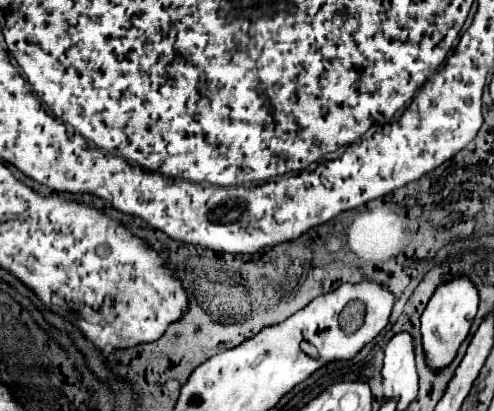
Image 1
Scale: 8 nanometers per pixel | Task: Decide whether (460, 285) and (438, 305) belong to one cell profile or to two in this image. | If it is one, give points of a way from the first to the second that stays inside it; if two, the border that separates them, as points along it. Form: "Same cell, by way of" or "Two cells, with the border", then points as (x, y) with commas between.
Same cell, by way of (450, 299)

